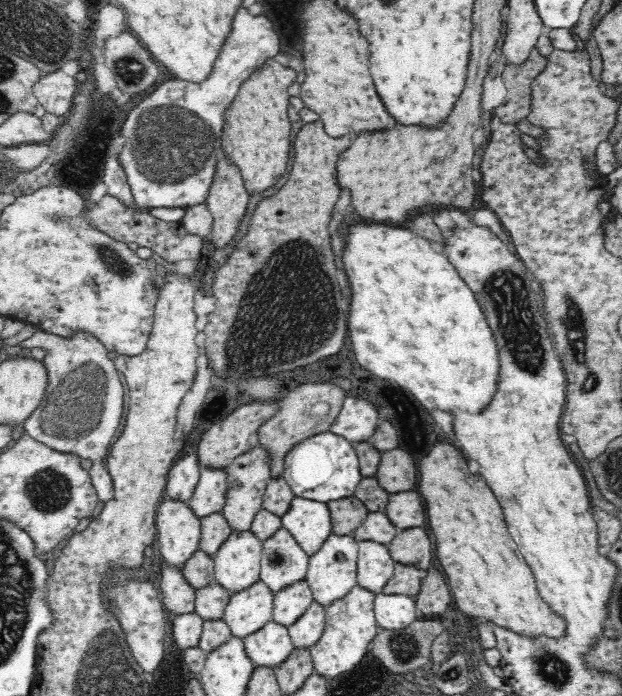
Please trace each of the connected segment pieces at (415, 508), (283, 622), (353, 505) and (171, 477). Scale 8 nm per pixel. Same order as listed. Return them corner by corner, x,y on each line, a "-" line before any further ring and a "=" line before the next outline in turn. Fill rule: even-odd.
416,492
389,495
384,513
400,532
426,524
424,506
=
305,580
294,584
294,587
274,595
271,620
288,629
296,624
296,620
310,608
313,601
313,594
=
354,496
328,502
327,507
330,511
333,533
339,536
353,537
369,513
365,504
=
196,454
184,456
173,464
167,475
164,496
188,504
199,482
201,471
199,466

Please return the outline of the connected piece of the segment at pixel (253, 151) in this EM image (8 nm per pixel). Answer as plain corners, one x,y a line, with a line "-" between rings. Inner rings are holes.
273,58
266,60
260,70
242,83
238,96
226,112
226,126
222,130
223,154
242,175
250,196
262,196
286,172
290,162
290,126
288,117
290,94
288,88
296,82
296,74

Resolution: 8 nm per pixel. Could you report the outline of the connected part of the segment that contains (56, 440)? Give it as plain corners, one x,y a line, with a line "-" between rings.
39,329
27,340
21,340
19,344
22,348
40,347
48,351
48,355
41,362
48,377
47,390
40,407
25,423
26,436
31,436
38,443
44,444
46,448
75,455
78,459
90,460
92,467
88,473
100,502
105,503
112,500
114,498
114,481
108,472
107,464
104,464
104,458
110,456
110,444
114,445
114,434
116,434
118,426
122,424
124,388
118,377
118,369
106,355
107,350
96,339
81,334
81,332
74,336
74,339
66,340
61,336
55,336

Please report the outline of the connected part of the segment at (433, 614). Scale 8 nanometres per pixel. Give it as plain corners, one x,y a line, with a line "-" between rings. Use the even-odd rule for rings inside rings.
435,565
426,571
420,592
414,599
418,613
424,619
438,620
448,610
452,595
445,577

